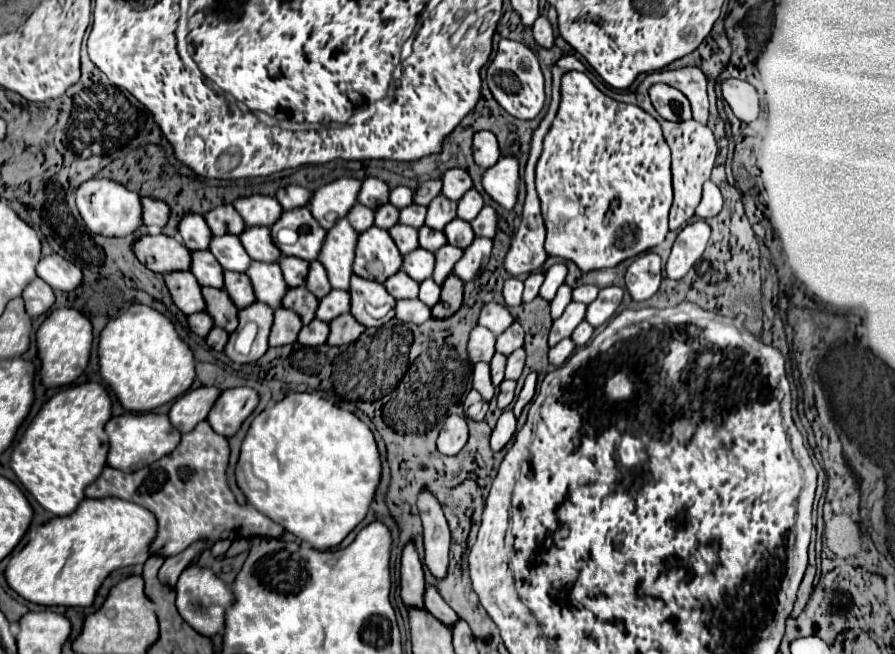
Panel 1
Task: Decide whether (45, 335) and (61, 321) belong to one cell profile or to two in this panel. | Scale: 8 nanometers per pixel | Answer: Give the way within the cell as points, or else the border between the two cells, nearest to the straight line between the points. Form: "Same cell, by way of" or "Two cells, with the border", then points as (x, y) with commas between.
Same cell, by way of (50, 323)

